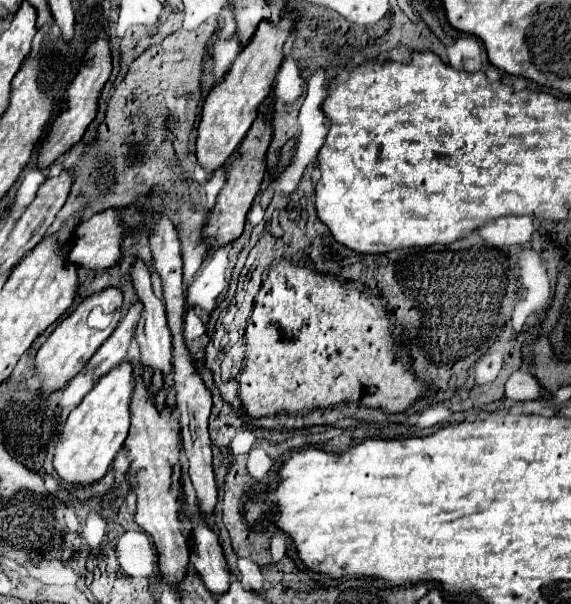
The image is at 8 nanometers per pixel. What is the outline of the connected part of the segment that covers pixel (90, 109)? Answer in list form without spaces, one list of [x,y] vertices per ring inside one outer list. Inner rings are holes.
[[[100,34],[86,50],[86,62],[82,64],[80,72],[72,78],[72,82],[68,84],[64,96],[62,96],[62,112],[58,112],[54,124],[52,124],[52,130],[48,134],[48,138],[44,140],[42,144],[42,150],[40,150],[40,156],[38,156],[38,166],[40,168],[46,168],[50,166],[58,156],[62,156],[72,144],[76,144],[86,126],[94,120],[96,116],[96,106],[98,106],[98,98],[100,98],[100,92],[106,84],[106,80],[110,78],[110,72],[112,72],[112,64],[110,64],[110,46],[108,46],[108,36],[106,34]]]

